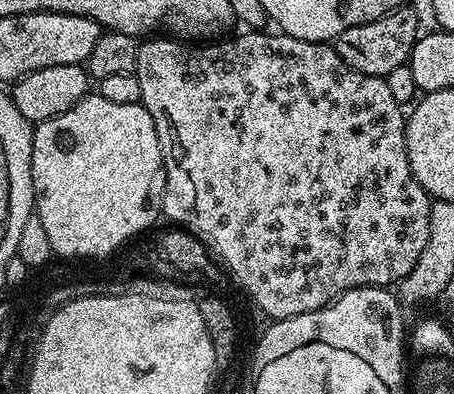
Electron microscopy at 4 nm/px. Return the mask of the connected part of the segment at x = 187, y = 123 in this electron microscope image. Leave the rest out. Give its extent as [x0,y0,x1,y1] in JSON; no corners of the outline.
[135,30,432,321]

